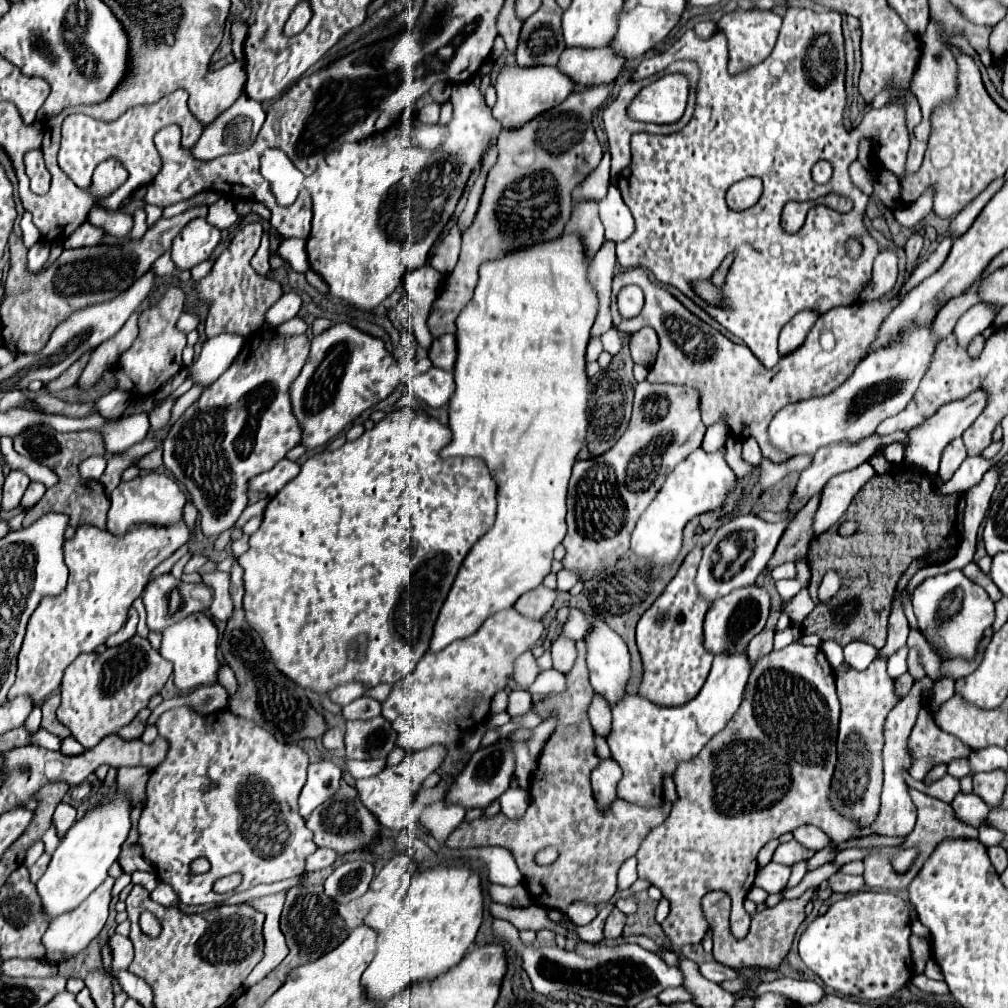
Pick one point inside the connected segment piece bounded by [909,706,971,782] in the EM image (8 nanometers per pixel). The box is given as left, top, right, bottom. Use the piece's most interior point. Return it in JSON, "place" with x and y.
{"place":[929,746]}

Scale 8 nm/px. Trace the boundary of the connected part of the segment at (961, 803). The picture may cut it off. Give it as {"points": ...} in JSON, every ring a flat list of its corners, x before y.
{"points":[[959,792,959,794,955,796,951,808,955,810,955,816,957,816,961,822,965,822,965,824,969,824,969,826,973,826,973,828,983,826,985,818,987,818,987,814,989,814,987,804,985,804,981,798,977,798,975,794,961,794,961,792]]}

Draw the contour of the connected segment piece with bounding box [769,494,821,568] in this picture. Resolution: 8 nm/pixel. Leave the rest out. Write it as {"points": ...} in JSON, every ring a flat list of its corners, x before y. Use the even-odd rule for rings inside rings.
{"points":[[815,494,815,498,811,498,807,506,797,514,797,518,789,524,789,528,777,544,775,554,769,560,769,568,775,568,785,562,797,562,799,558,807,558,807,548,813,540,813,516,817,512,819,500,821,494]]}

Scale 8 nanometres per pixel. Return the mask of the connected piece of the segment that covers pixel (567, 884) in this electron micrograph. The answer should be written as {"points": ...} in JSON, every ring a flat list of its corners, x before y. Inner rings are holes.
{"points":[[583,640,577,642,577,662,573,670,567,674,567,690,561,694,553,694,545,702,533,706,541,718,549,718,553,710,557,710,557,728,547,740,537,770,531,778,531,804,523,818,509,820,503,814,493,818,479,818,473,822,462,822,455,834,447,839,450,849,471,848,471,846,503,846,507,848,519,872,523,874,523,882,533,898,541,906,567,910,567,906,575,900,585,900,591,904,609,902,617,892,617,872,621,864,635,856,639,844,649,834,651,828,659,826,667,820,671,812,671,802,677,800,673,778,663,780,663,810,643,810,641,806,631,806,623,800,615,800,615,804,601,814,597,810,595,798,591,794,589,774,601,758,595,752,593,730,587,718,587,708,591,698,595,696,589,684,589,670,585,666,587,644],[557,846,559,858,549,866,537,866,533,856,545,848]]}

